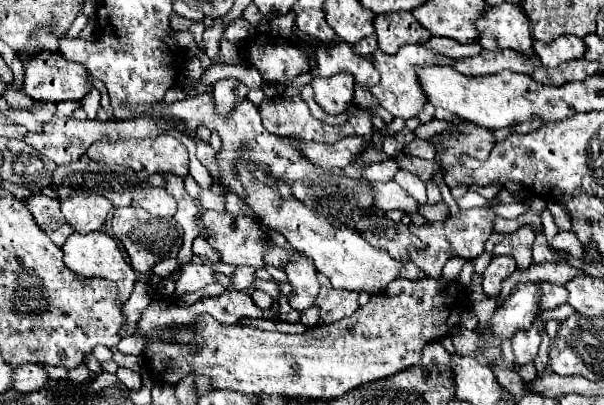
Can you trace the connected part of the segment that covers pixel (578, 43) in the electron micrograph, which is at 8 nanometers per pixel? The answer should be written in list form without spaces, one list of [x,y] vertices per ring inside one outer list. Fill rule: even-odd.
[[[562,34],[562,36],[554,38],[554,42],[534,40],[534,52],[540,56],[540,60],[546,68],[556,68],[558,64],[562,64],[566,60],[582,58],[586,52],[586,42],[578,36]]]

